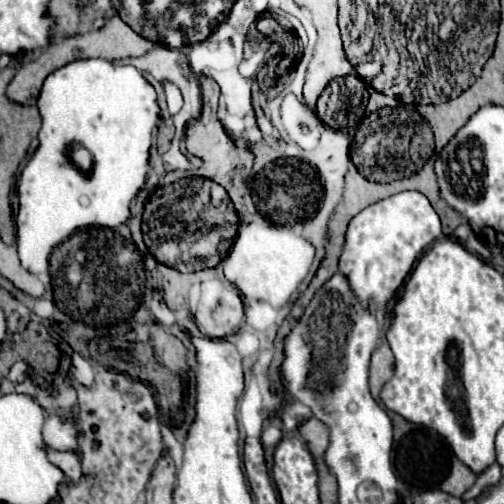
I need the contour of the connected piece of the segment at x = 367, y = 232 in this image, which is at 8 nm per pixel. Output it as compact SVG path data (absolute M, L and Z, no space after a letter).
M420 192L394 194L364 208L352 218L346 232L344 252L340 256L340 272L348 278L352 290L364 304L374 298L378 308L384 308L404 284L424 248L436 238L442 238L442 228L428 198Z

